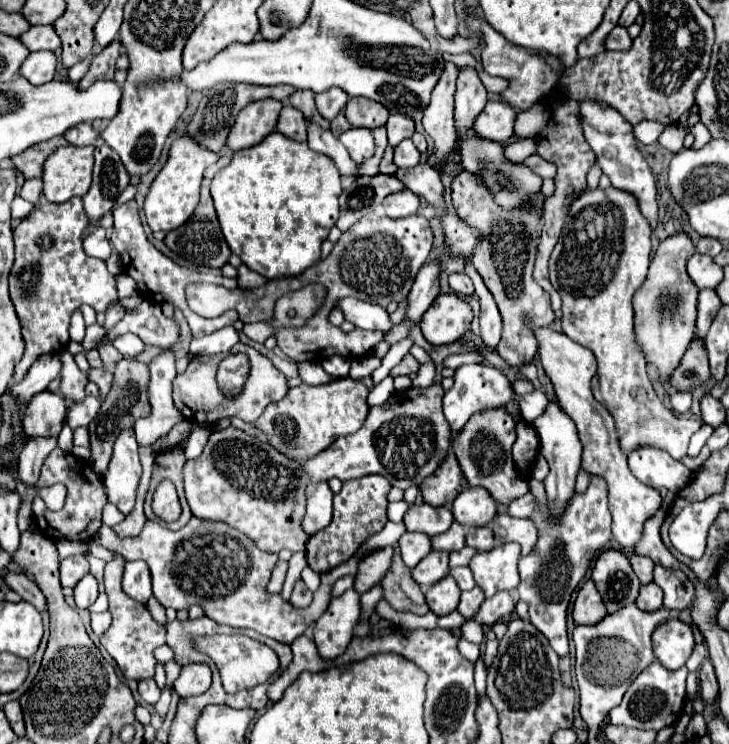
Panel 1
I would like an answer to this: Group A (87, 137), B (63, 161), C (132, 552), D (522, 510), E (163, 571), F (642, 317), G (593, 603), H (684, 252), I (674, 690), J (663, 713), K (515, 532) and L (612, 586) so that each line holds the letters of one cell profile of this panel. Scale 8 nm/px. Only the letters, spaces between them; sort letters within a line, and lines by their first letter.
A
B
C E
D
F H
G
I J
K
L

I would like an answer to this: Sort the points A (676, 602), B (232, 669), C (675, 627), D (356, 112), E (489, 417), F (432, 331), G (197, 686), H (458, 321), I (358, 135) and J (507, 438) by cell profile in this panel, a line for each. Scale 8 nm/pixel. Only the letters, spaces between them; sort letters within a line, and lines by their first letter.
A
B
C
D
E J
F H
G
I

